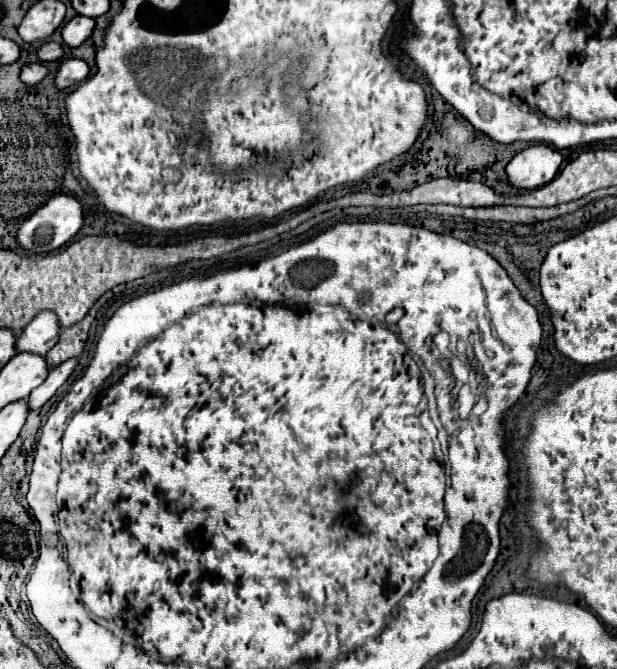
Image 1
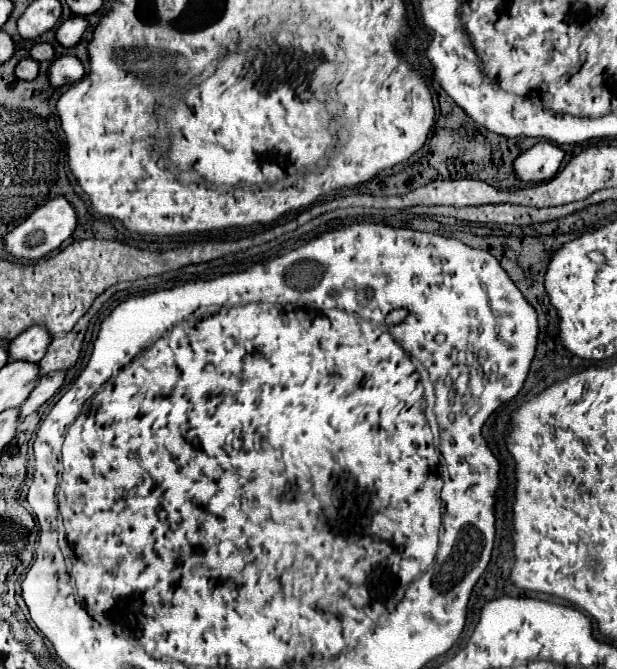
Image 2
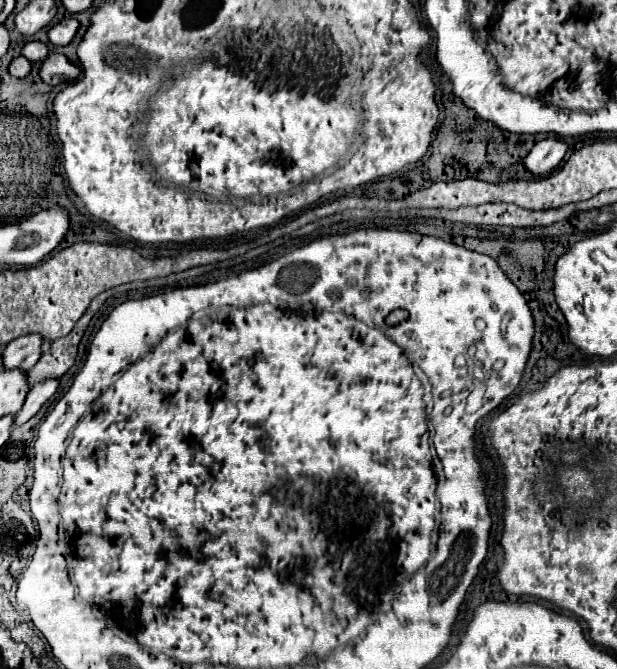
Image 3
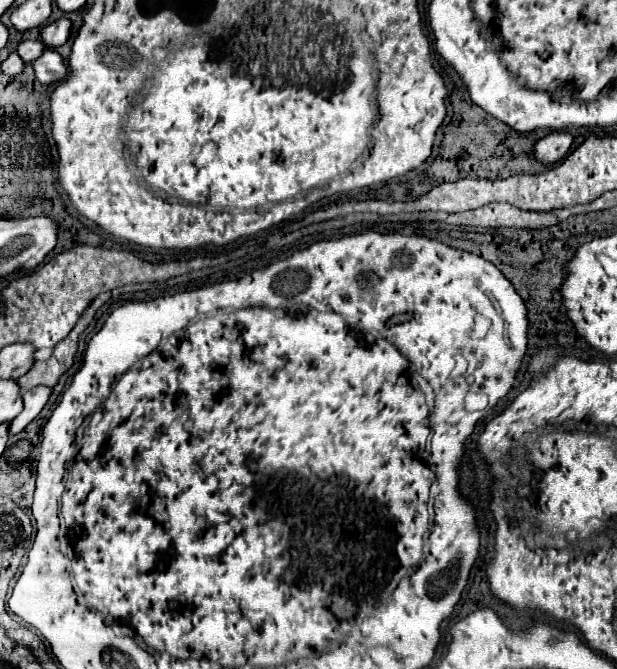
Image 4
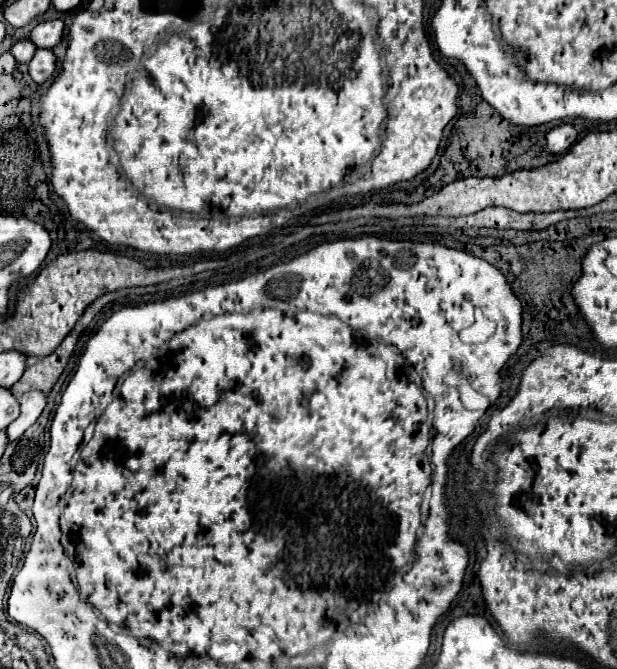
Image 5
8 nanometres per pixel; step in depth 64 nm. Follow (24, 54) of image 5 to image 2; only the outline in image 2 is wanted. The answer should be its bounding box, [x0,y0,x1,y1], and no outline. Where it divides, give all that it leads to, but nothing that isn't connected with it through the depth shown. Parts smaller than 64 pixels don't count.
[30,42,56,62]

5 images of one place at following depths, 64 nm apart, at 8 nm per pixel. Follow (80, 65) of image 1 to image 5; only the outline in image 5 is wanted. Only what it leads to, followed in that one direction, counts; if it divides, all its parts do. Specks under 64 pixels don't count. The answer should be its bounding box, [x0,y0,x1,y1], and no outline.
[28,50,56,84]

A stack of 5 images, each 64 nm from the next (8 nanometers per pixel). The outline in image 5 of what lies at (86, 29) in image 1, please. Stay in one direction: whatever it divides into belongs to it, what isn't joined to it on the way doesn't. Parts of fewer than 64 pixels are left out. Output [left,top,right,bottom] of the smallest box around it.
[30,20,64,48]

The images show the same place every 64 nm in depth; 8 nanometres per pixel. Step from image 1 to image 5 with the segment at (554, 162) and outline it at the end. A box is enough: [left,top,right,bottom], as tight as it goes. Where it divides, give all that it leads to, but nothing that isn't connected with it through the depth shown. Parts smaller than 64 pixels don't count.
[546,124,576,154]

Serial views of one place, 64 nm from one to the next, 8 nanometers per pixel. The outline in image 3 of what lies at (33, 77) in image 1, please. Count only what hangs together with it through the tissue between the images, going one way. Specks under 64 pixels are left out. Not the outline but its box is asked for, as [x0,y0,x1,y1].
[8,56,32,78]

